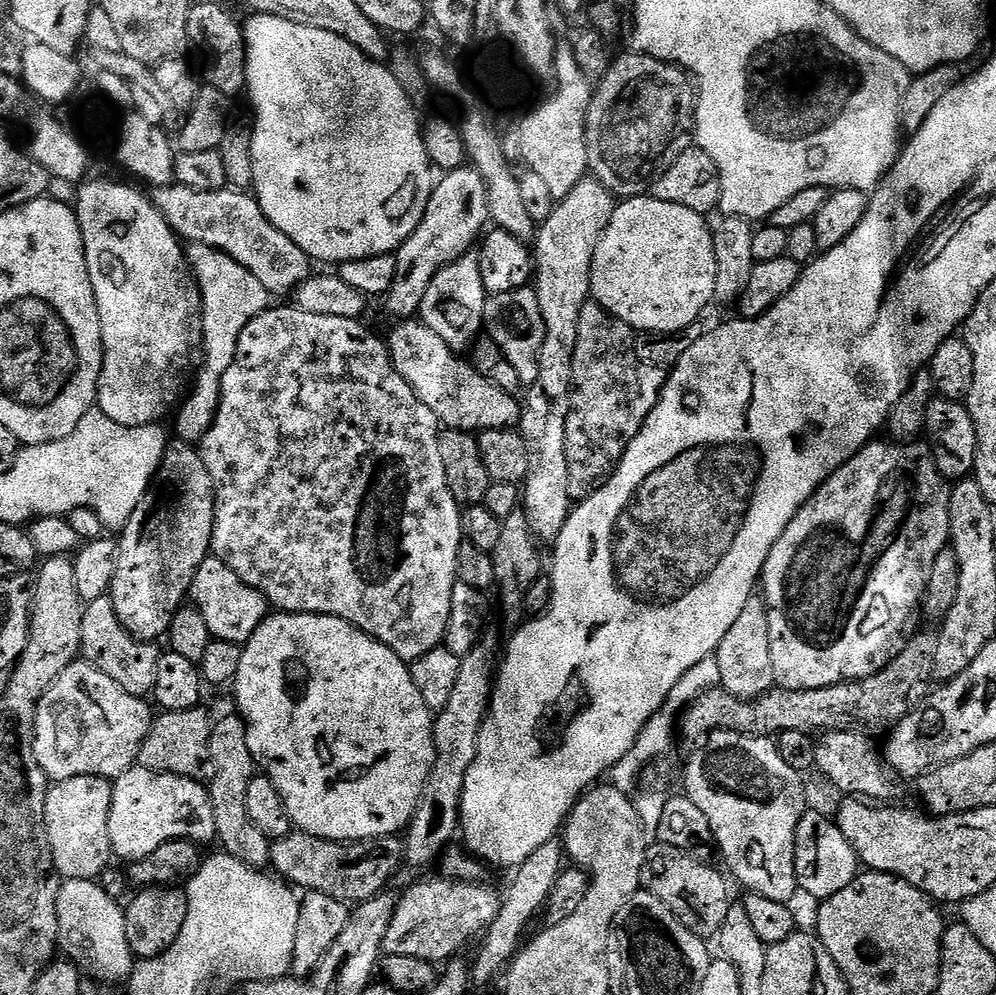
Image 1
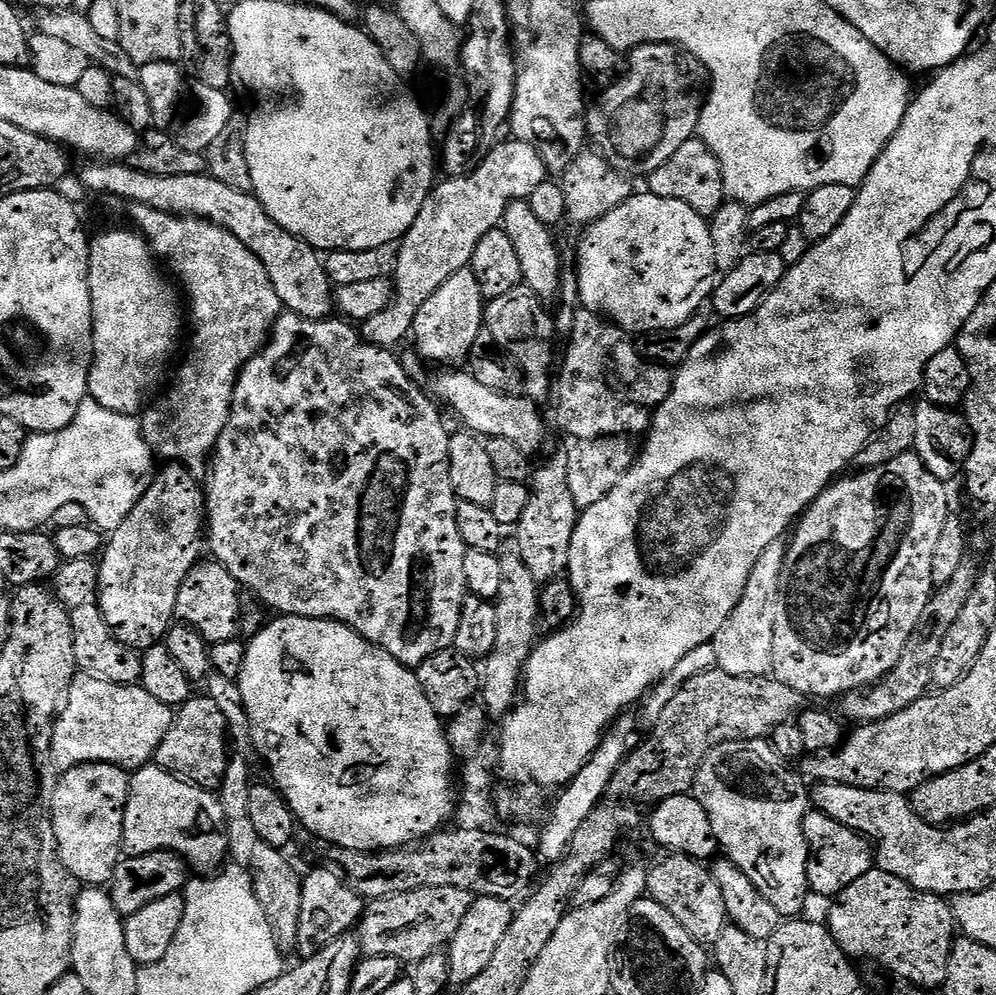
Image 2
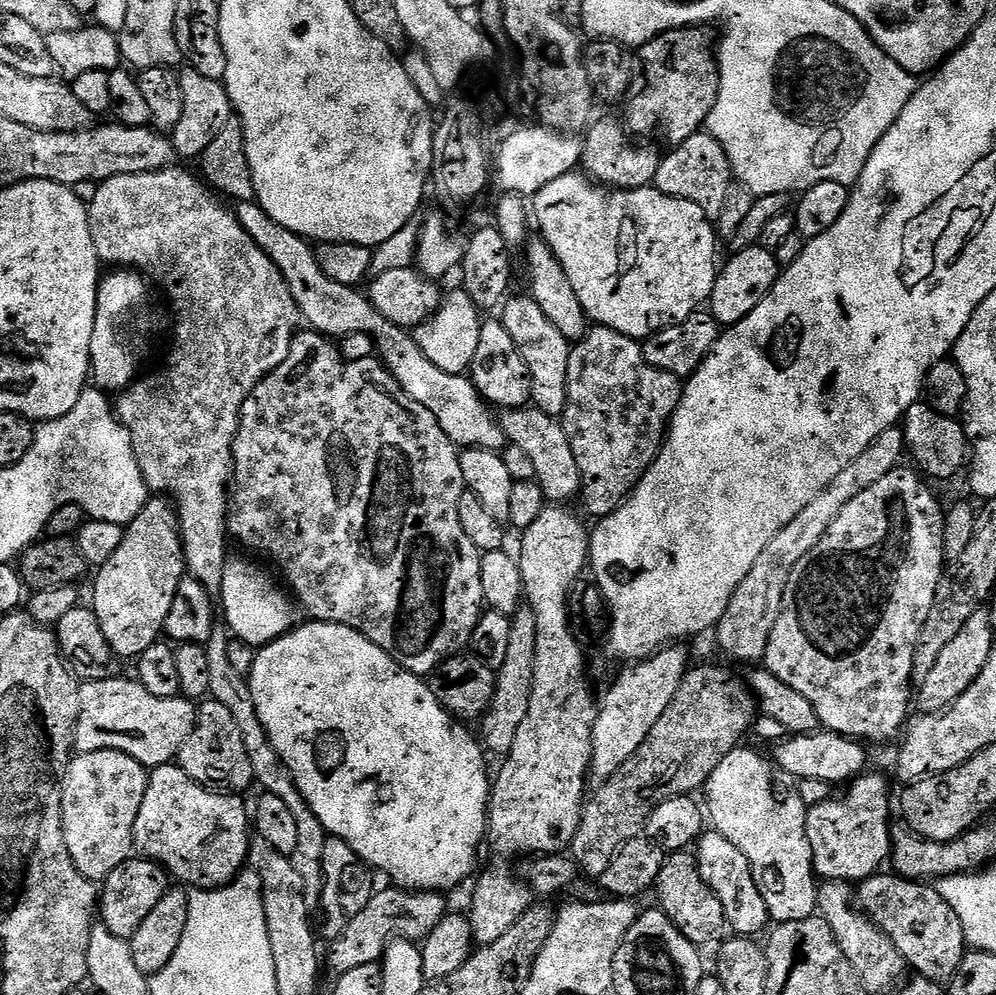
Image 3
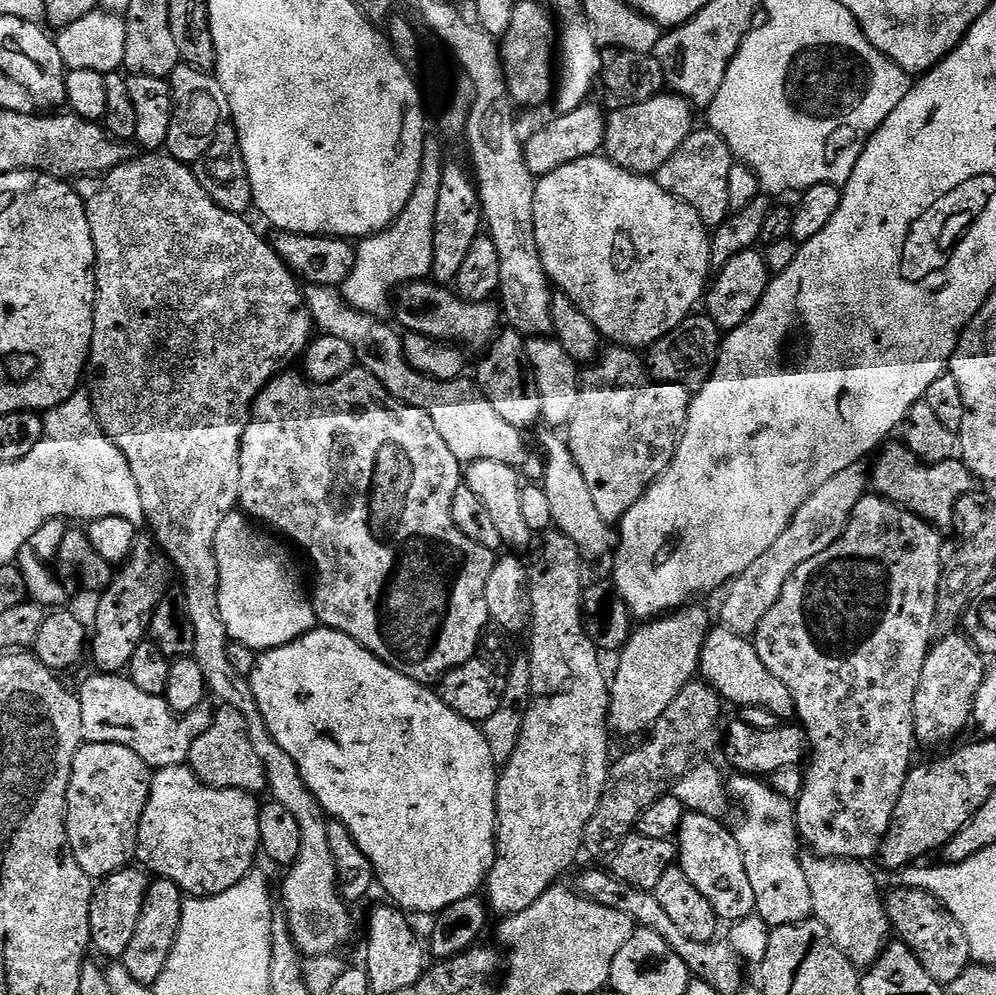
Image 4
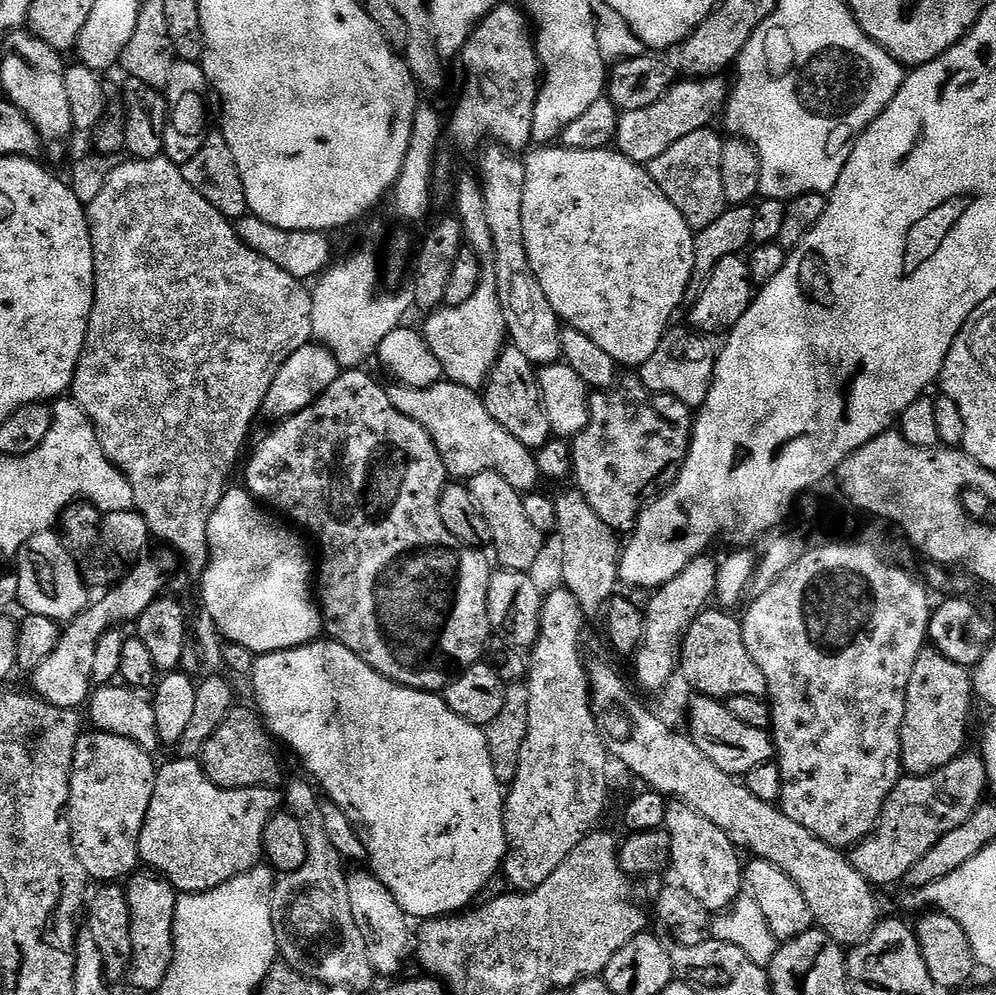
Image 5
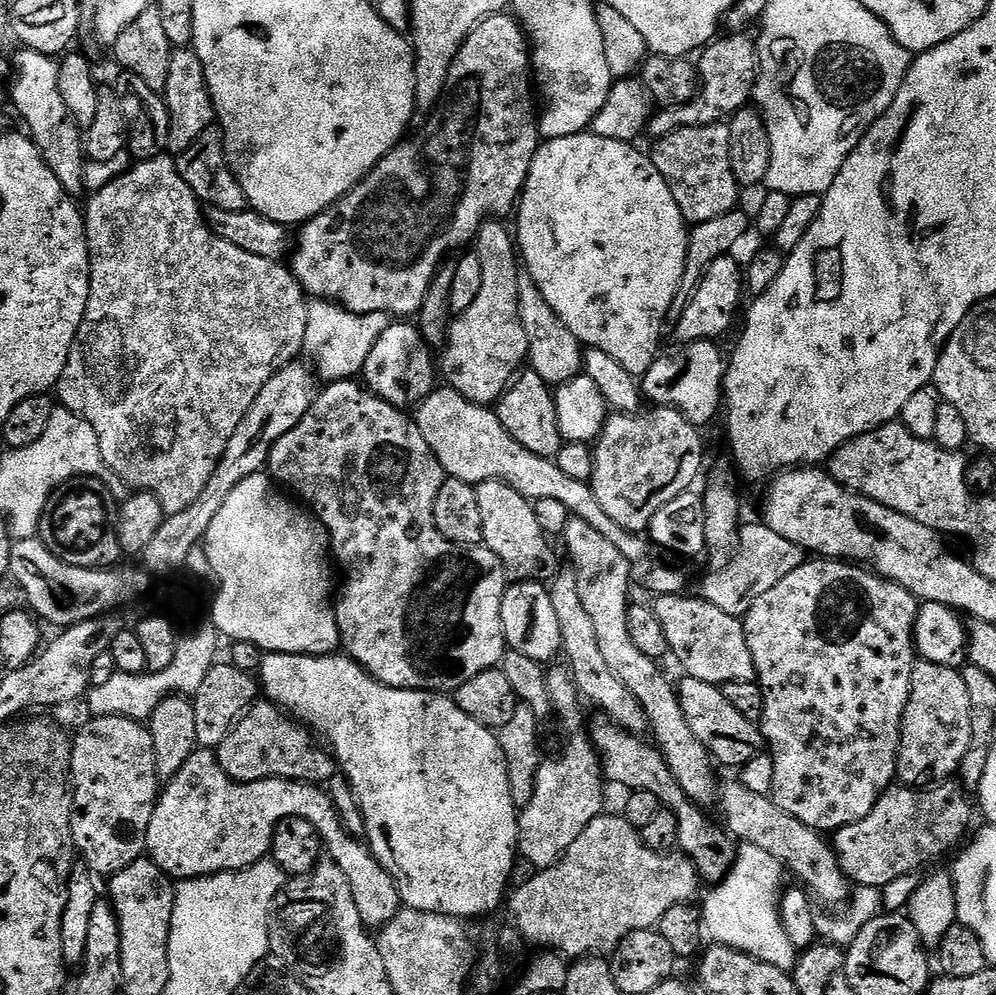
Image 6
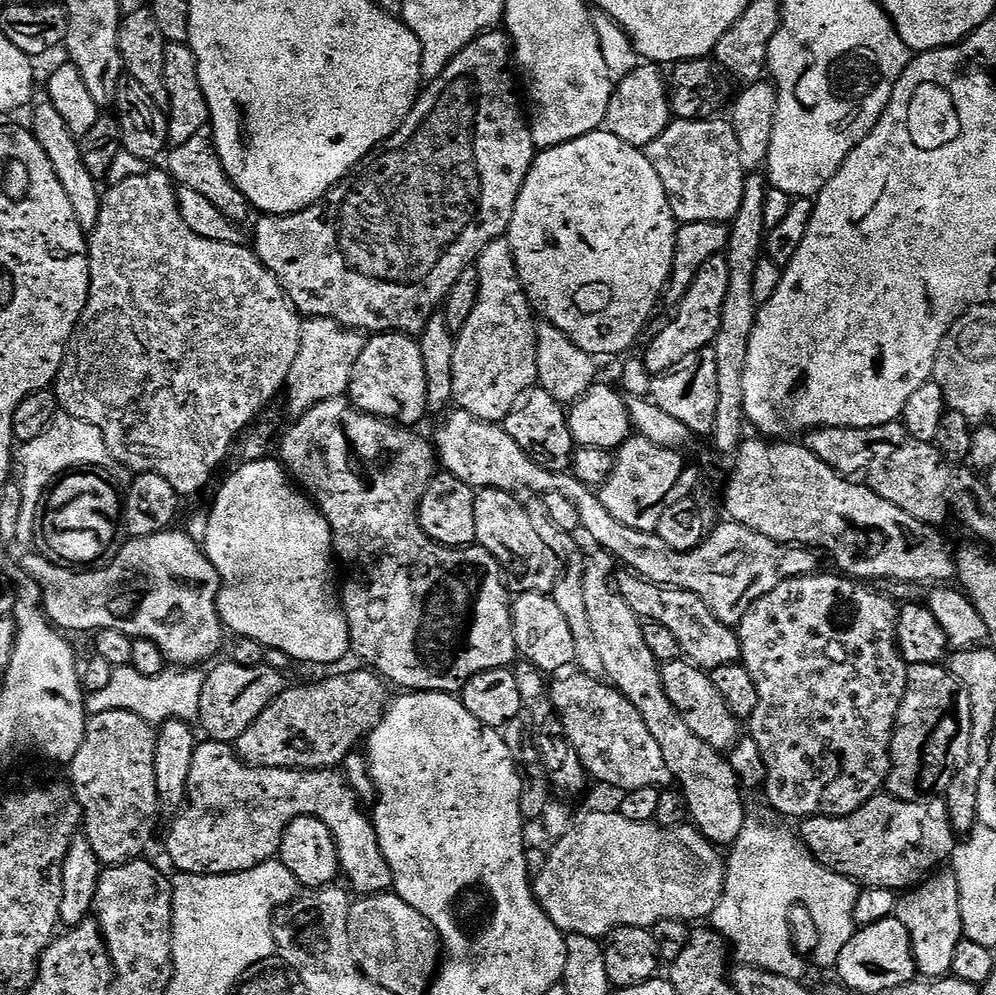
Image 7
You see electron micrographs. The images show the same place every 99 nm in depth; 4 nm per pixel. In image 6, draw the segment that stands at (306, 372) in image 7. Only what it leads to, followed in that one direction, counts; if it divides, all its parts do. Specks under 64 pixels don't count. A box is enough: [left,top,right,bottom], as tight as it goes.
[304,299,390,382]

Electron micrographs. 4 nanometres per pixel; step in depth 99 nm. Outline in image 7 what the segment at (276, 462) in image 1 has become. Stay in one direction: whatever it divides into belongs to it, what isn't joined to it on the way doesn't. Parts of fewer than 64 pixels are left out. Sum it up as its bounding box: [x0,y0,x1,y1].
[279,396,518,693]

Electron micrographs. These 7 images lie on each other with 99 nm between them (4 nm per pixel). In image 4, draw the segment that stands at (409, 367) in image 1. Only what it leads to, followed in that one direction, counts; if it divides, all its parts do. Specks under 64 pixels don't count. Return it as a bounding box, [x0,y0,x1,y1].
[540,431,614,557]

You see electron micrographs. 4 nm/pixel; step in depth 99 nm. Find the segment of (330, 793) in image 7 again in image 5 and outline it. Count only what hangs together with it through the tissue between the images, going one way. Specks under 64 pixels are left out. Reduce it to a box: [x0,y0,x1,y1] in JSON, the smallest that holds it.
[140,758,414,977]

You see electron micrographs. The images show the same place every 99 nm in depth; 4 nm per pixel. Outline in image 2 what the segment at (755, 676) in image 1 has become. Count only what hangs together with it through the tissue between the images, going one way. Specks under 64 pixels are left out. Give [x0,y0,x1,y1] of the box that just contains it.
[712,539,788,678]

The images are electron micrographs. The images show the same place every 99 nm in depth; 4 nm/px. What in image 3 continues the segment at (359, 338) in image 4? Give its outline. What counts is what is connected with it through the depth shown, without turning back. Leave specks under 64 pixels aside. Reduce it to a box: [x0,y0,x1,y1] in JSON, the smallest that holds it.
[234,201,506,452]

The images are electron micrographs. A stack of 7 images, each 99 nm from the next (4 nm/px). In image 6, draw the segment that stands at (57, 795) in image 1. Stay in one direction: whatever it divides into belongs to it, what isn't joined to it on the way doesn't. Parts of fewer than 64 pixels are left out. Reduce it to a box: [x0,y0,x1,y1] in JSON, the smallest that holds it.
[72,716,162,878]

